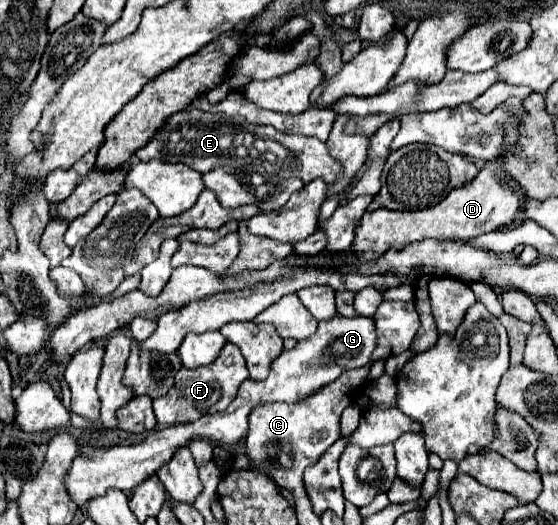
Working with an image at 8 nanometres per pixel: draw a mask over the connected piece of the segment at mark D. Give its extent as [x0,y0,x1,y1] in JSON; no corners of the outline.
[350,160,520,260]

